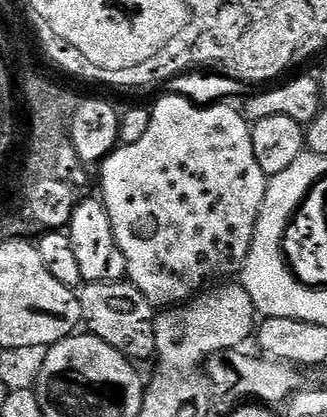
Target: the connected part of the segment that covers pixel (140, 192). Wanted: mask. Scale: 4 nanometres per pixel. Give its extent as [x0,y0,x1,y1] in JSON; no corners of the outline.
[99,93,270,309]

